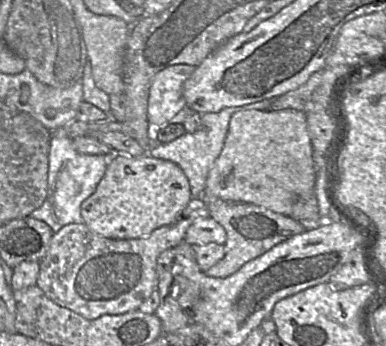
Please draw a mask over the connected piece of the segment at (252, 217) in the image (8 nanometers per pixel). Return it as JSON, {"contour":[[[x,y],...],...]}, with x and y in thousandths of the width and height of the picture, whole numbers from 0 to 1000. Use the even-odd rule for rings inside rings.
{"contour":[[[531,558],[516,575],[531,590],[541,627],[583,662],[588,682],[580,705],[583,740],[528,786],[539,801],[591,801],[614,786],[635,760],[676,740],[718,705],[793,668],[780,642],[679,598],[635,587],[583,584],[565,572],[539,569]]]}

